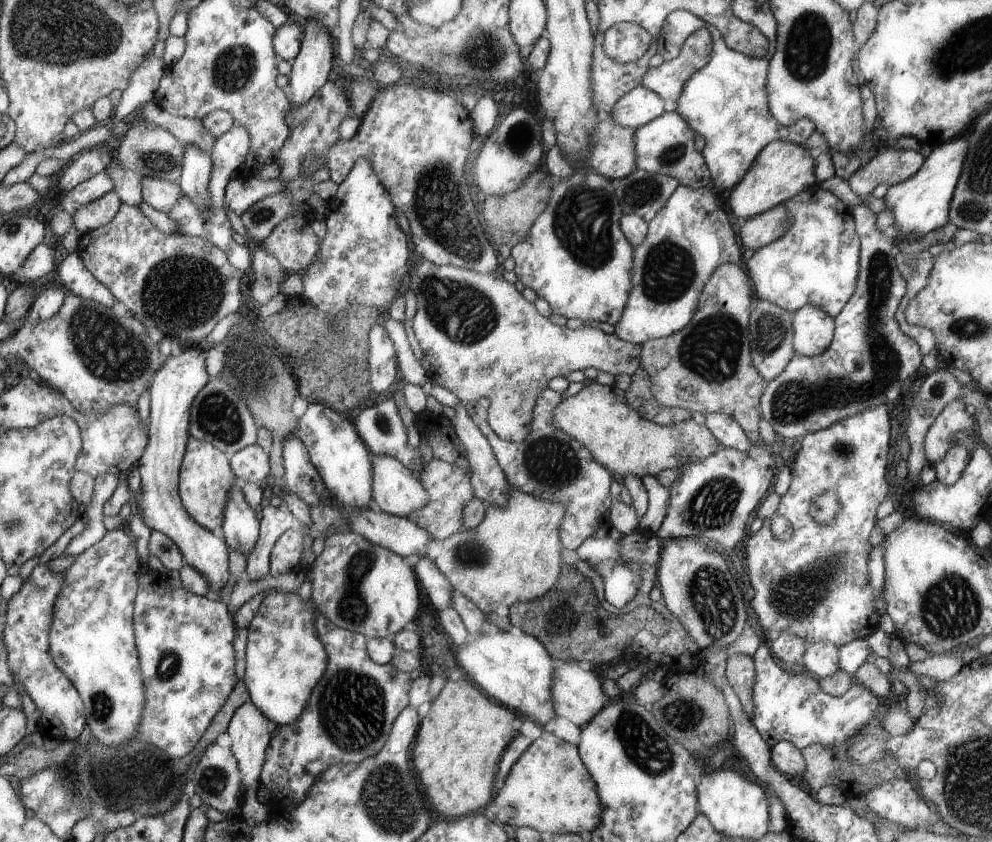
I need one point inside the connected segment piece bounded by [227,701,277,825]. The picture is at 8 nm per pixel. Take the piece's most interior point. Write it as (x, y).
(251, 732)

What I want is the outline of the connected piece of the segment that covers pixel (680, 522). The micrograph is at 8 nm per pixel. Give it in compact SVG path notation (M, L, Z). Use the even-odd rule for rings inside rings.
M761 442L750 446L750 450L746 450L746 452L722 446L719 452L708 456L705 460L680 467L680 476L669 488L670 500L668 500L666 518L664 518L656 536L663 542L670 538L685 537L702 539L704 542L718 542L723 548L726 548L726 552L730 552L732 546L742 540L750 514L756 510L758 504L761 504L762 496L770 488L770 480L774 476L774 472L772 472L774 458L768 452L768 448L770 446Z

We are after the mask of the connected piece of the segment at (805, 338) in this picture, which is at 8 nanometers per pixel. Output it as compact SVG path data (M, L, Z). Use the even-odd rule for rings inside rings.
M806 306L791 316L794 356L820 356L834 339L836 321L816 306Z

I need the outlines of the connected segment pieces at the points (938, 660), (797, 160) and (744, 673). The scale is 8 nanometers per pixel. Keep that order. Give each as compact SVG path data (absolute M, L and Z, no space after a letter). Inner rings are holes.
M943 653L931 655L927 660L910 661L907 670L911 671L916 677L929 676L936 681L945 682L950 680L954 674L958 674L962 670L962 666L964 666L962 659Z
M774 140L773 143L766 144L745 179L730 190L730 196L728 196L730 213L737 222L746 221L786 203L786 200L790 200L811 187L815 187L817 180L814 157L815 153L808 152L804 145L798 146L798 144L784 142L784 140Z
M730 653L727 658L725 676L732 690L740 698L746 716L752 722L754 718L754 676L756 676L753 656Z

